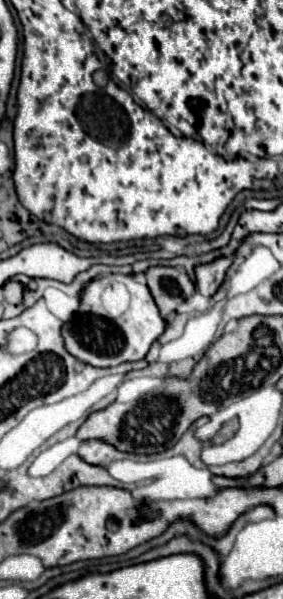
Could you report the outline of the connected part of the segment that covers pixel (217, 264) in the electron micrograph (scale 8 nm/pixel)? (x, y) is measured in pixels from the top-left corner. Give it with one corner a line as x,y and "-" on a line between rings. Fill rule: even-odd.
219,258
211,264
205,264
205,266
197,266
195,268
195,276
199,276
199,282
197,282
197,290
205,296
205,298
211,298
215,296
215,292
221,288
221,284
225,282
225,276
227,276
227,270
229,266
233,264
231,258

